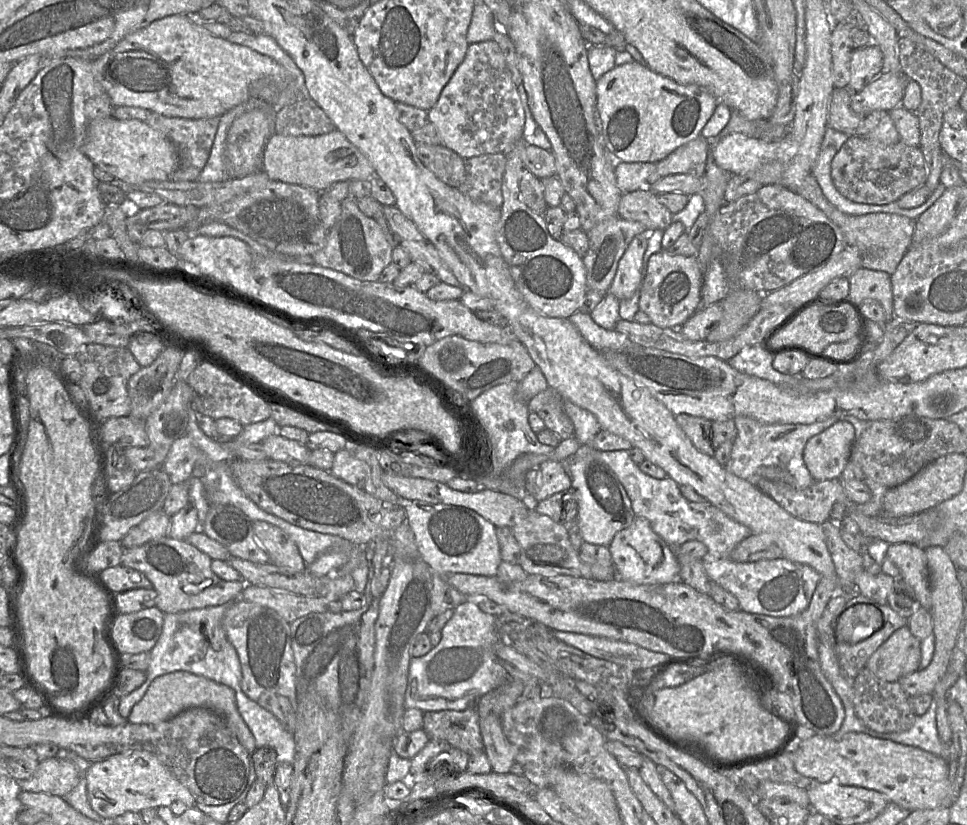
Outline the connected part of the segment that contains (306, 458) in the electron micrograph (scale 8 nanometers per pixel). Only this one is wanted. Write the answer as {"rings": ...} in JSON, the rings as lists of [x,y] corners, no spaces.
{"rings":[[[275,433],[262,441],[268,459],[283,461],[292,465],[310,464],[310,450],[306,444],[290,440]]]}

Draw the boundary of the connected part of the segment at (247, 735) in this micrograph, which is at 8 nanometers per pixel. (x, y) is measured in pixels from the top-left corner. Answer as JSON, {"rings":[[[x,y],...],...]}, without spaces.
{"rings":[[[175,671],[155,678],[143,698],[133,706],[127,720],[134,724],[160,723],[194,707],[207,708],[220,714],[250,755],[257,749],[255,738],[238,711],[234,690],[206,677],[185,671]]]}

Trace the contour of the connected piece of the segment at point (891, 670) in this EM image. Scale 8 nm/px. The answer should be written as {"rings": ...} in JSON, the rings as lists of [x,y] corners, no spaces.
{"rings":[[[908,625],[896,630],[868,659],[865,667],[886,682],[895,682],[918,670],[921,659],[921,641],[911,633]]]}

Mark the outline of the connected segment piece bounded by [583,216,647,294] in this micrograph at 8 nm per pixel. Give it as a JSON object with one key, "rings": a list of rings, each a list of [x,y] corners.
{"rings":[[[614,216],[598,223],[595,227],[586,232],[589,248],[583,258],[583,263],[586,269],[587,289],[607,294],[615,277],[621,257],[631,241],[646,230],[646,227],[640,222],[629,221],[619,216]]]}

